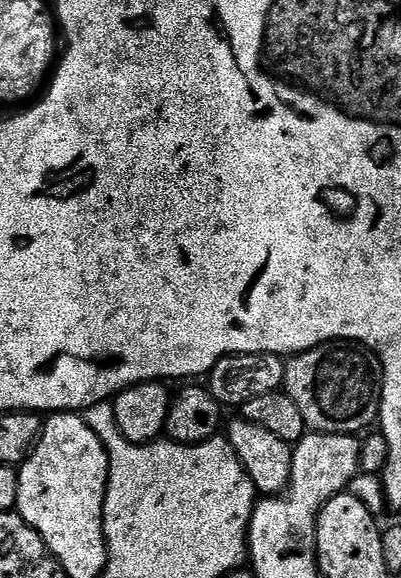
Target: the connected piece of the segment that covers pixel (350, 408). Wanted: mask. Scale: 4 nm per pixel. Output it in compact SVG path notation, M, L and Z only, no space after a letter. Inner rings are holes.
M356 343L316 345L313 349L290 356L285 361L283 389L291 399L295 399L306 426L312 432L361 435L370 428L368 425L372 421L374 424L378 420L381 411L381 363L370 350Z

